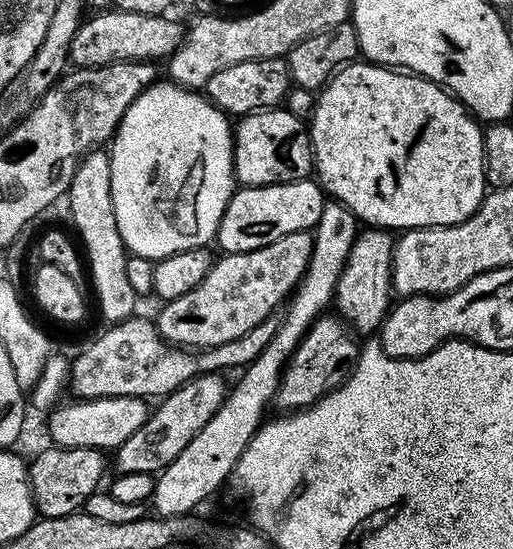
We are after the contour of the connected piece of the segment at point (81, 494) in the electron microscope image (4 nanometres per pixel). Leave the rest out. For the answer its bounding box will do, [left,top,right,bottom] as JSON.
[28,444,108,518]

